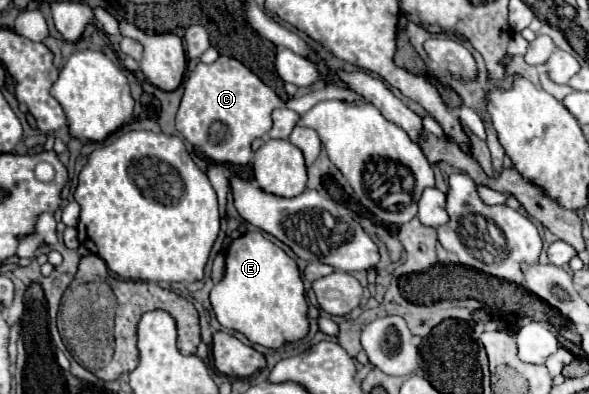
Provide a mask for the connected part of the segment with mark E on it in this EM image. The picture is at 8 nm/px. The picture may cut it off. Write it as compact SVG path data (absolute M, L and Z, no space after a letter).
M246 231L238 239L230 243L226 249L226 273L220 283L214 285L210 293L210 303L218 321L234 331L246 335L252 343L278 349L286 341L302 339L308 333L308 303L304 283L298 271L298 265L292 257L288 257L280 247L268 241L260 231Z

